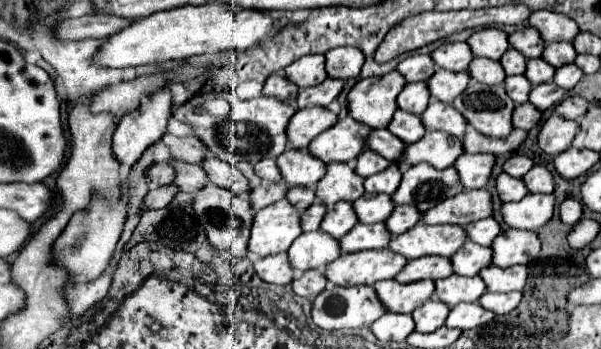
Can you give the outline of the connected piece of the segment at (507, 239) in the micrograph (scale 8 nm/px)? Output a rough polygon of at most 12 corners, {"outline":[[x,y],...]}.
{"outline":[[508,229],[492,241],[492,265],[528,265],[540,251],[534,231]]}

